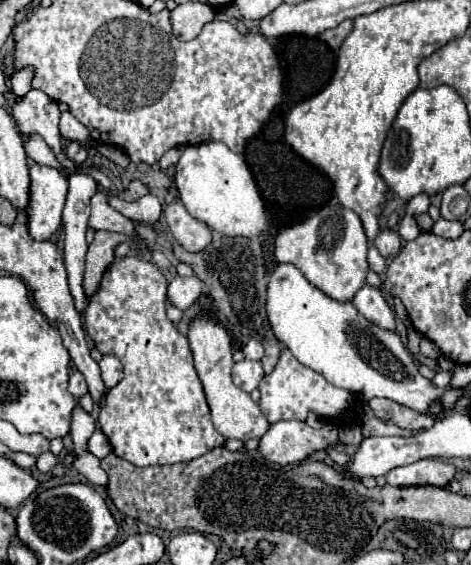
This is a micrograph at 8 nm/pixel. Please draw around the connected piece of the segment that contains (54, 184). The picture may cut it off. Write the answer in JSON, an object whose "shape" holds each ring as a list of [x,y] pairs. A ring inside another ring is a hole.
{"shape":[[[31,165],[31,207],[25,213],[33,239],[49,239],[57,231],[65,207],[65,191],[69,191],[69,181],[61,171],[47,165]]]}

